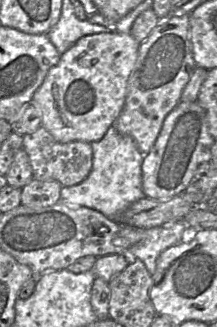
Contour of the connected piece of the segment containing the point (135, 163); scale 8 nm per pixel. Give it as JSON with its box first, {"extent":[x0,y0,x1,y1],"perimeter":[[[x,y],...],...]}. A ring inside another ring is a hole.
{"extent":[60,125,145,219],"perimeter":[[[114,125],[108,129],[101,140],[93,142],[91,145],[93,166],[90,174],[77,185],[63,186],[60,202],[72,207],[93,208],[107,217],[118,219],[121,212],[145,196],[142,177],[145,155],[132,137],[119,133]]]}

